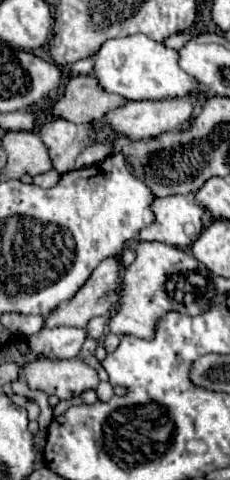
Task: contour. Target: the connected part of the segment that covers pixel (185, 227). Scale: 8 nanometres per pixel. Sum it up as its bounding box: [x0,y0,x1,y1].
[139,195,207,247]

